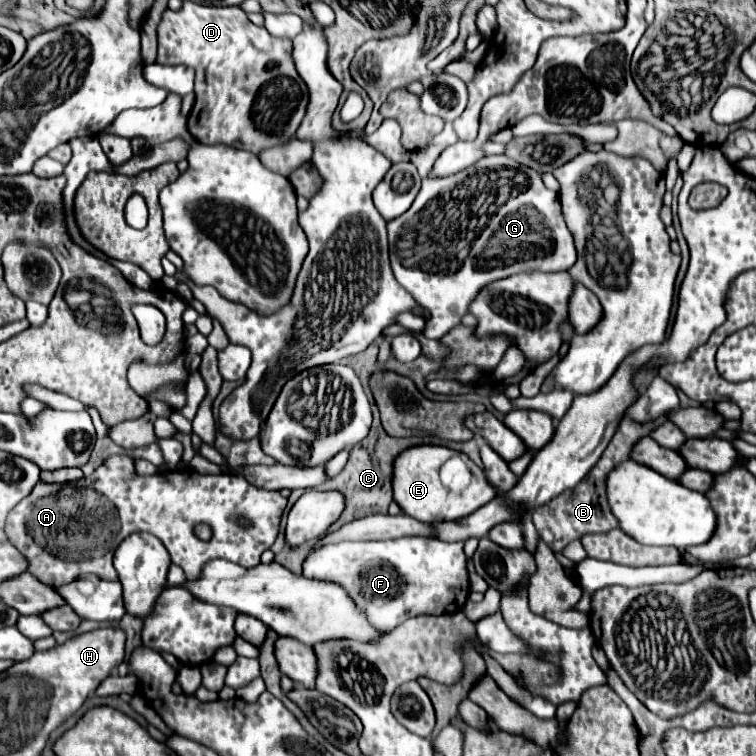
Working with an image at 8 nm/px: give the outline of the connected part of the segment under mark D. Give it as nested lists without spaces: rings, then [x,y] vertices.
[[[185,1],[183,7],[179,11],[171,11],[167,9],[163,13],[163,19],[159,23],[159,55],[157,55],[157,63],[159,65],[187,65],[187,67],[193,67],[197,77],[195,77],[195,103],[193,103],[193,109],[187,117],[187,129],[189,133],[199,141],[199,143],[207,143],[207,145],[213,145],[213,143],[225,143],[229,147],[241,147],[245,151],[251,151],[251,153],[261,153],[263,149],[271,149],[271,147],[277,147],[277,145],[285,145],[289,143],[291,139],[295,139],[295,133],[307,113],[307,101],[309,101],[309,93],[307,93],[307,85],[303,85],[299,73],[295,73],[295,63],[291,61],[291,41],[289,39],[277,39],[273,35],[267,33],[265,27],[257,27],[253,25],[245,11],[239,9],[239,7],[203,7],[203,5],[195,5],[191,1]]]

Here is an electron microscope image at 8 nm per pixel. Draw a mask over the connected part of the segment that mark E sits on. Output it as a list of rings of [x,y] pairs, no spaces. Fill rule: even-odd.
[[[423,445],[423,447],[411,447],[395,459],[393,497],[395,503],[399,503],[399,507],[403,509],[403,513],[411,515],[413,519],[419,519],[423,523],[439,523],[439,521],[457,521],[471,515],[485,503],[495,499],[497,491],[495,485],[489,483],[485,471],[479,469],[467,455],[447,447]]]

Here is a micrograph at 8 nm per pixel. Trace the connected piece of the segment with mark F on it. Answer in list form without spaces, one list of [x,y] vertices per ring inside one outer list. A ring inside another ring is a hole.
[[[427,537],[323,545],[305,559],[303,575],[343,585],[355,603],[365,609],[369,623],[383,631],[391,631],[417,615],[455,613],[465,605],[471,591],[463,543]],[[399,547],[403,549],[401,553]]]

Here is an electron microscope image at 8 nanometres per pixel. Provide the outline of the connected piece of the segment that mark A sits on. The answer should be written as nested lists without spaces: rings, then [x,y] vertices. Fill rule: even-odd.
[[[113,455],[109,457],[91,477],[83,477],[81,481],[73,481],[67,485],[45,485],[37,483],[31,495],[27,495],[11,513],[7,519],[7,535],[9,541],[29,559],[29,573],[51,587],[61,587],[63,583],[77,581],[79,577],[85,577],[89,573],[97,575],[105,581],[117,581],[117,573],[113,567],[113,553],[121,545],[125,537],[131,533],[151,533],[167,547],[171,561],[179,565],[189,581],[197,581],[201,577],[203,565],[213,559],[225,559],[231,563],[237,563],[245,569],[259,565],[259,557],[263,551],[267,551],[279,531],[279,521],[283,515],[283,509],[287,505],[287,499],[281,497],[277,491],[259,489],[245,481],[241,475],[201,475],[191,467],[181,467],[175,471],[167,471],[167,479],[157,473],[151,477],[143,477],[135,471],[135,461],[127,455]],[[101,495],[109,501],[109,507],[113,507],[113,513],[109,509],[101,511]],[[241,513],[251,521],[251,527],[243,529],[237,525],[235,515]],[[195,523],[209,523],[213,529],[211,541],[201,541],[193,535]]]

